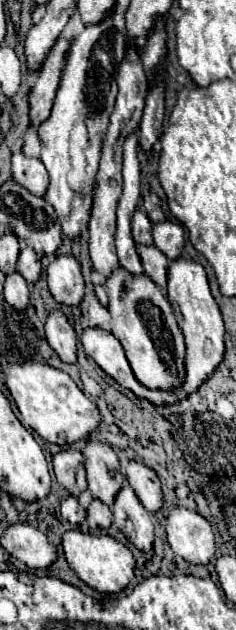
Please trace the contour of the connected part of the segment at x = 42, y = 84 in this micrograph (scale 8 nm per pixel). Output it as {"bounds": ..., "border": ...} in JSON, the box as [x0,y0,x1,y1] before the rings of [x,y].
{"bounds":[30,39,72,129],"border":[[[58,39],[38,73],[36,85],[30,93],[30,123],[34,129],[38,129],[50,117],[52,103],[56,97],[56,89],[60,85],[62,69],[66,65],[66,53],[68,53],[70,45],[72,45],[72,41]]]}

